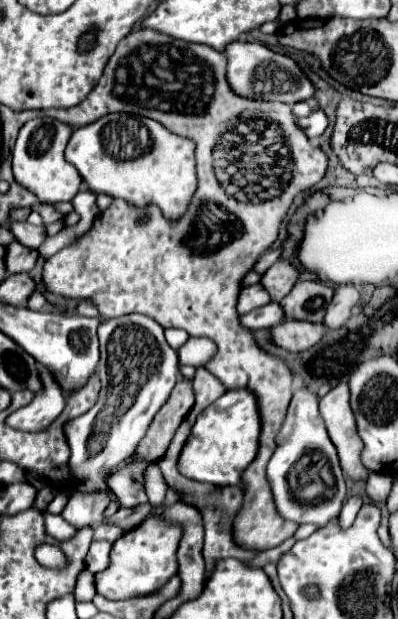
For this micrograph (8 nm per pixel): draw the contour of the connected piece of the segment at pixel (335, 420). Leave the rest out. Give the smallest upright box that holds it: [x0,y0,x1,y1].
[318,384,370,482]

